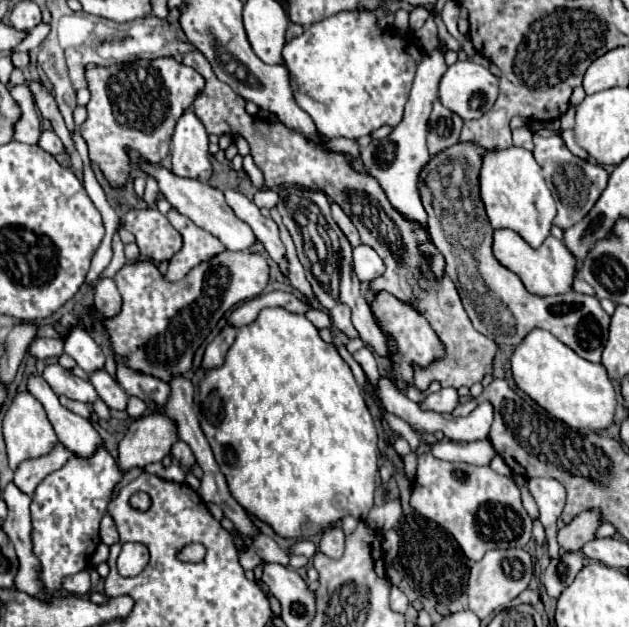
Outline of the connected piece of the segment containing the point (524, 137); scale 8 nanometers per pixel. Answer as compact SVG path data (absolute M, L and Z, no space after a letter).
M521 127L521 129L515 129L513 131L513 145L517 145L517 147L525 147L525 149L533 149L533 135L531 135L531 131L529 131L529 127Z

